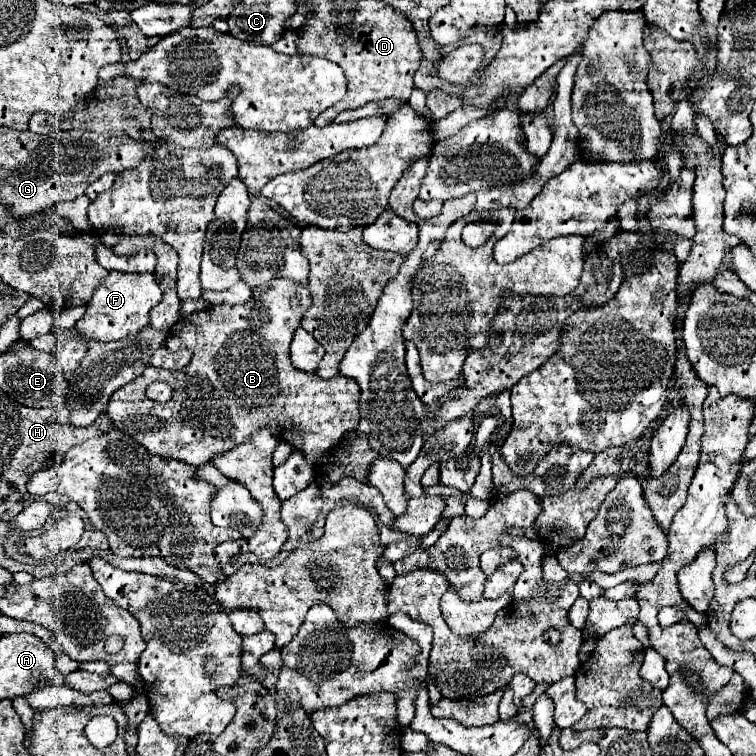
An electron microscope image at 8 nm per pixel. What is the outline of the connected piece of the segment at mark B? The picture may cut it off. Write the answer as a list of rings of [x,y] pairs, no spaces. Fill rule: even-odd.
[[[272,280],[266,284],[266,288],[254,288],[252,298],[254,300],[242,306],[218,304],[206,312],[194,312],[186,318],[180,318],[172,326],[166,344],[170,348],[192,348],[192,360],[182,370],[162,370],[148,366],[142,376],[114,392],[106,410],[114,426],[142,444],[150,454],[182,460],[192,466],[204,466],[212,456],[238,446],[262,426],[270,428],[276,440],[288,442],[300,452],[306,452],[306,460],[314,464],[314,460],[332,448],[346,432],[356,430],[360,422],[358,382],[342,374],[324,380],[316,372],[302,372],[294,368],[290,360],[292,336],[300,326],[300,318],[310,306],[310,292],[306,292],[306,284]],[[156,380],[168,382],[174,390],[172,398],[164,404],[146,396],[146,388]]]

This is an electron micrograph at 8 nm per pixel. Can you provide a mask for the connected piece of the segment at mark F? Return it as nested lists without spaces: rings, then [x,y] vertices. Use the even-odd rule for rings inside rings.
[[[110,270],[104,282],[94,290],[92,300],[86,304],[86,314],[76,322],[76,330],[100,342],[114,342],[126,336],[138,334],[148,324],[148,312],[162,298],[160,284],[152,274],[126,274],[118,270]]]

